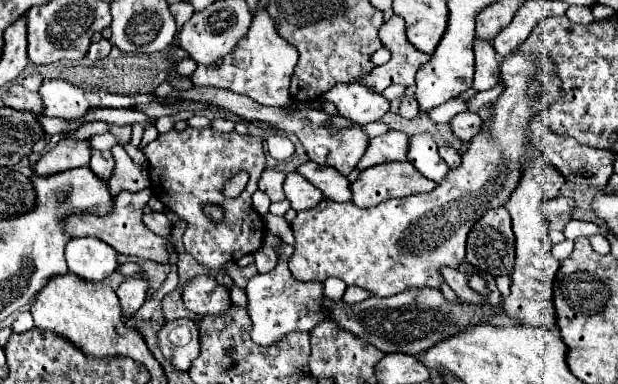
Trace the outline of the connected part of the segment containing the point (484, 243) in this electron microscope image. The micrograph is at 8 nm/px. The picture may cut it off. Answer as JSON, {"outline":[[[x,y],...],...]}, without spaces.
{"outline":[[[506,207],[490,209],[468,233],[466,261],[492,273],[492,277],[510,275],[514,267],[514,233]]]}

